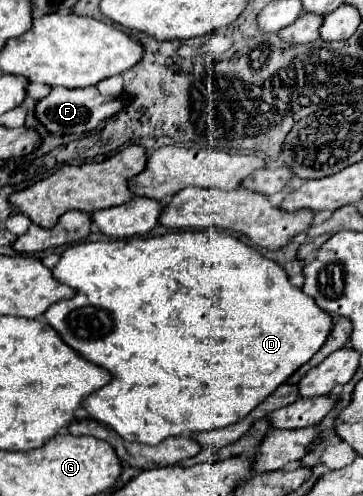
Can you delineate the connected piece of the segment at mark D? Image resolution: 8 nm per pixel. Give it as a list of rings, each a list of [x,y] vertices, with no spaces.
[[[214,228],[206,230],[182,230],[182,232],[168,232],[162,236],[146,236],[146,238],[126,238],[126,240],[100,240],[100,242],[80,242],[72,244],[64,250],[60,262],[52,270],[56,280],[62,284],[68,284],[70,288],[76,288],[76,296],[70,300],[62,300],[52,304],[46,310],[46,320],[56,328],[56,332],[68,342],[70,348],[74,348],[80,356],[86,360],[106,368],[112,372],[112,382],[104,388],[96,390],[84,400],[84,408],[88,414],[106,424],[108,428],[116,430],[124,440],[128,442],[140,442],[140,444],[158,444],[170,436],[184,436],[184,434],[196,434],[204,430],[216,430],[230,426],[234,422],[240,422],[250,414],[252,408],[256,408],[268,394],[272,394],[280,384],[284,384],[302,364],[306,364],[326,342],[334,322],[330,314],[324,314],[312,302],[310,296],[302,292],[302,288],[292,286],[288,280],[288,274],[284,268],[268,258],[264,258],[258,250],[244,244],[242,240],[234,238],[228,232],[220,232]]]

